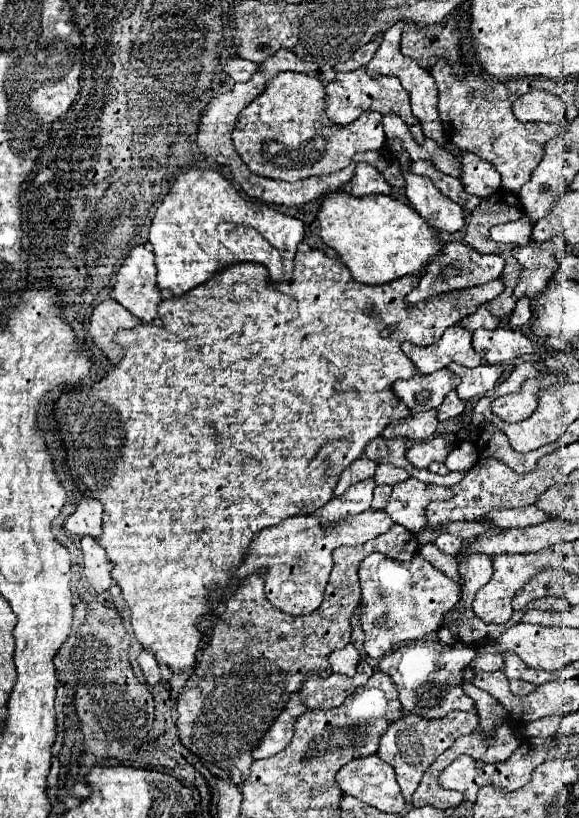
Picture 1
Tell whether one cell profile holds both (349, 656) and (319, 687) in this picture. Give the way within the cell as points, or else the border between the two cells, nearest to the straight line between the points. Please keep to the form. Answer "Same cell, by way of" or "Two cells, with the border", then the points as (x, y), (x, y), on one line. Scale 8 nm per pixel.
Two cells, with the border (332, 673), (345, 674), (345, 676), (354, 676), (357, 671), (357, 666), (359, 665), (359, 662), (362, 659)

